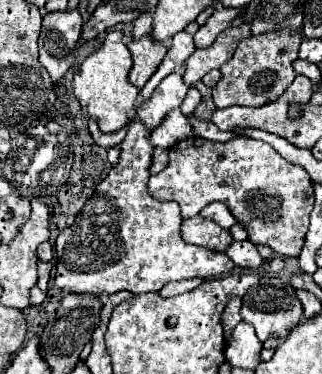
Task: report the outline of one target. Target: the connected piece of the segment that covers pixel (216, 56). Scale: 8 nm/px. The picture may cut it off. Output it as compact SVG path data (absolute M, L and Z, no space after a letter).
M246 25L230 27L230 29L222 31L210 47L196 49L184 63L184 75L182 75L184 83L188 87L192 87L210 69L218 69L222 63L226 63L234 55L238 43L248 35L250 35L250 29L246 29Z

